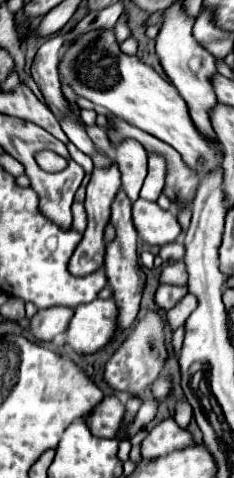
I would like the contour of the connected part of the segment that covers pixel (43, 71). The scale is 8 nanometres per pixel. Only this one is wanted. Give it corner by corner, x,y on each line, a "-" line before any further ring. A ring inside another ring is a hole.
61,35
49,37
37,51
35,63
31,65
31,77
39,85
47,107
61,117
67,111
67,103
61,93
61,81
59,81
59,49
63,45

